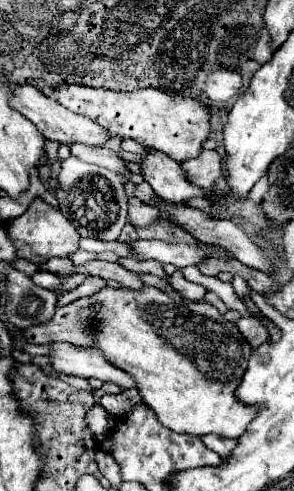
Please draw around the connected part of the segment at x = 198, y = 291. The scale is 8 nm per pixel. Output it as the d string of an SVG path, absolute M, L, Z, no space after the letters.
M175 270L173 276L171 276L171 286L181 292L187 300L203 300L203 296L207 294L207 290L201 286L201 284L193 284L189 280L183 278L181 270Z

